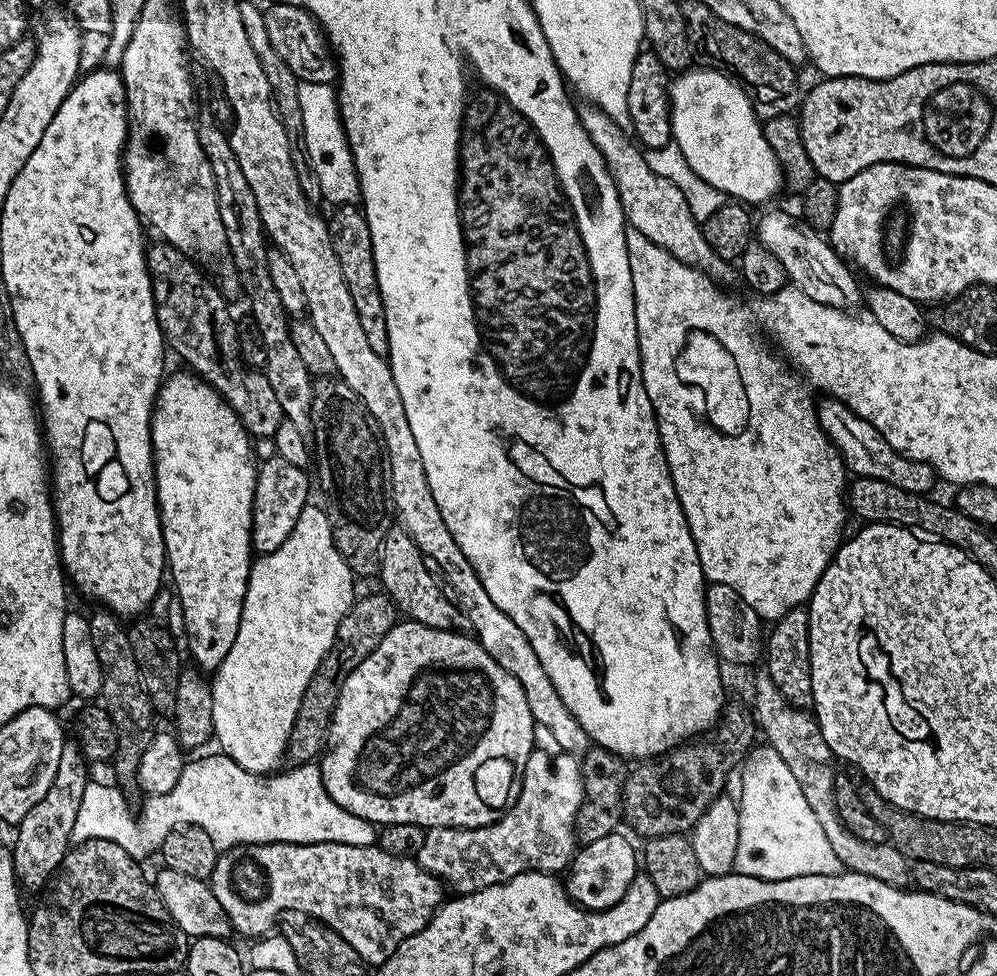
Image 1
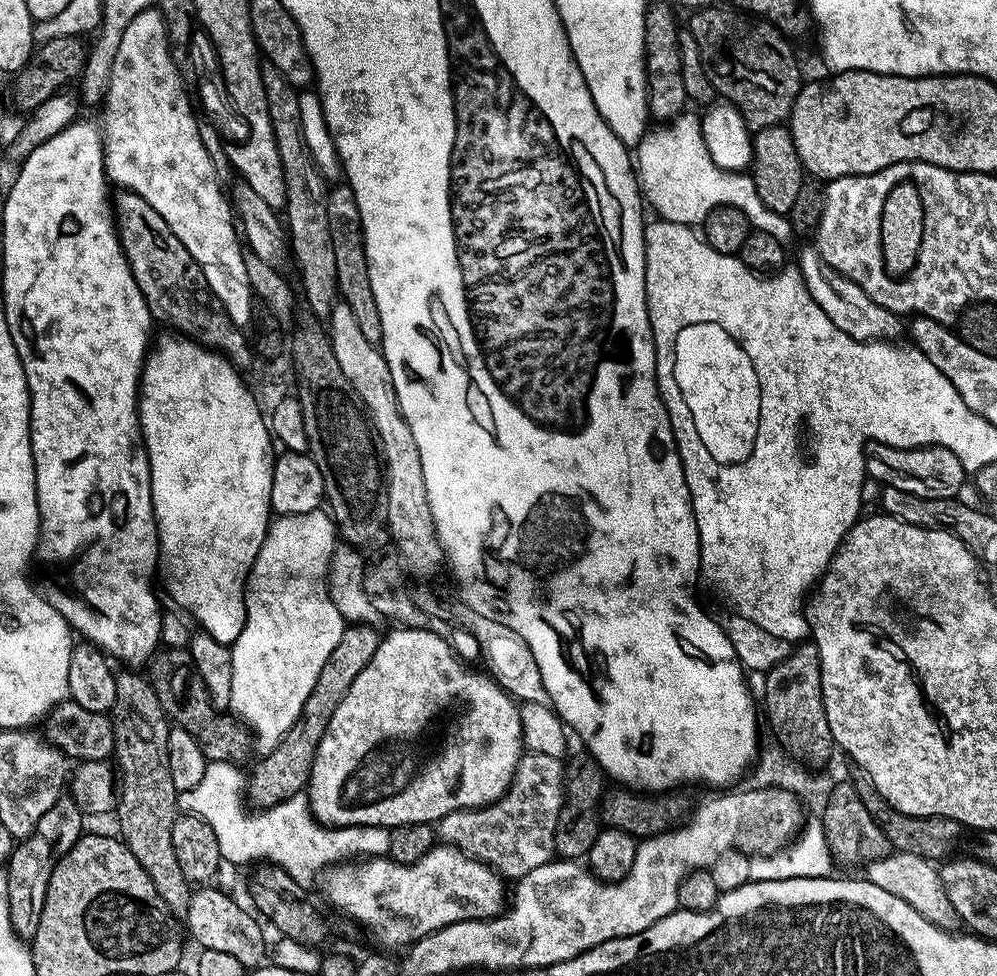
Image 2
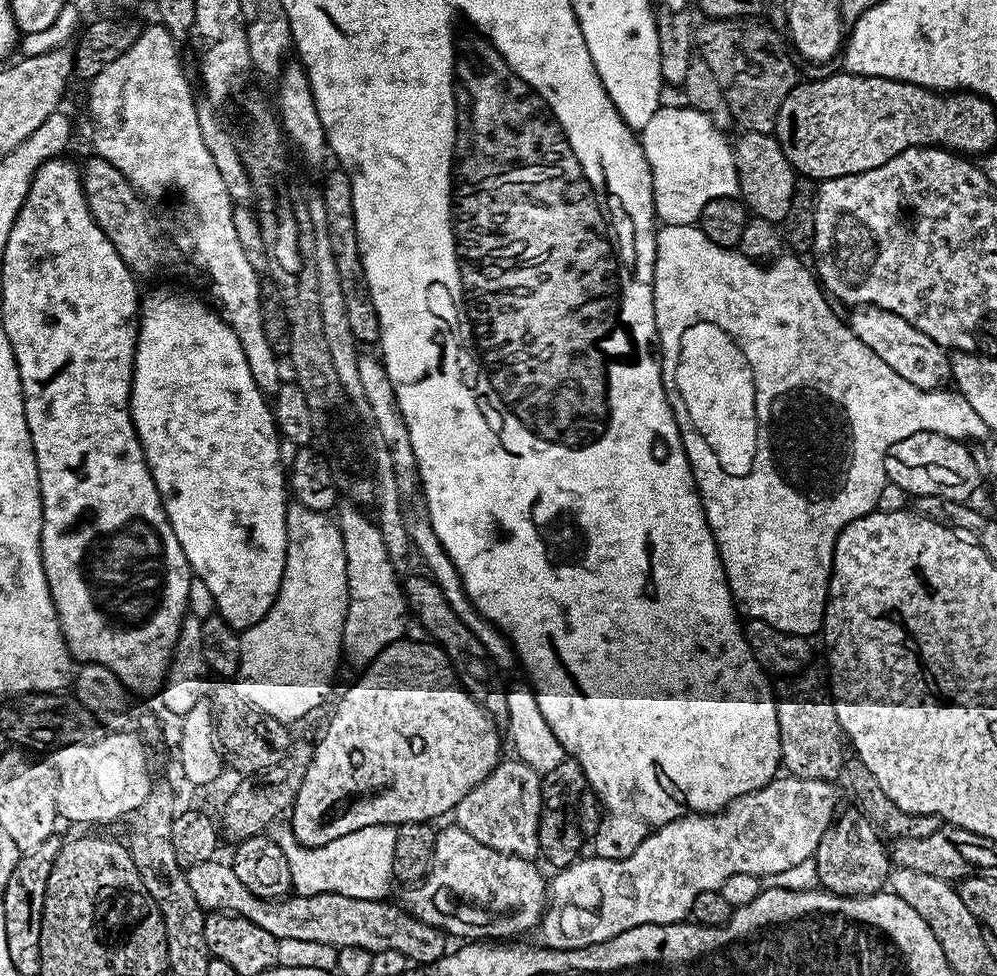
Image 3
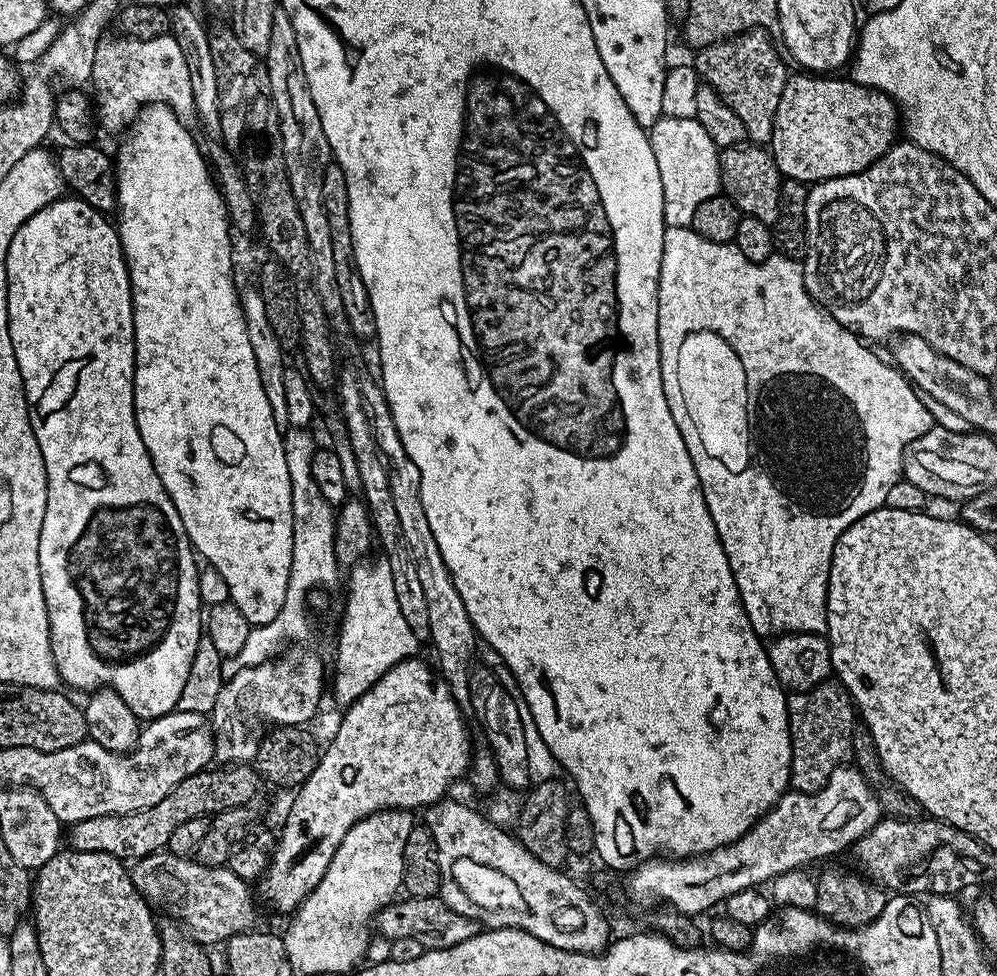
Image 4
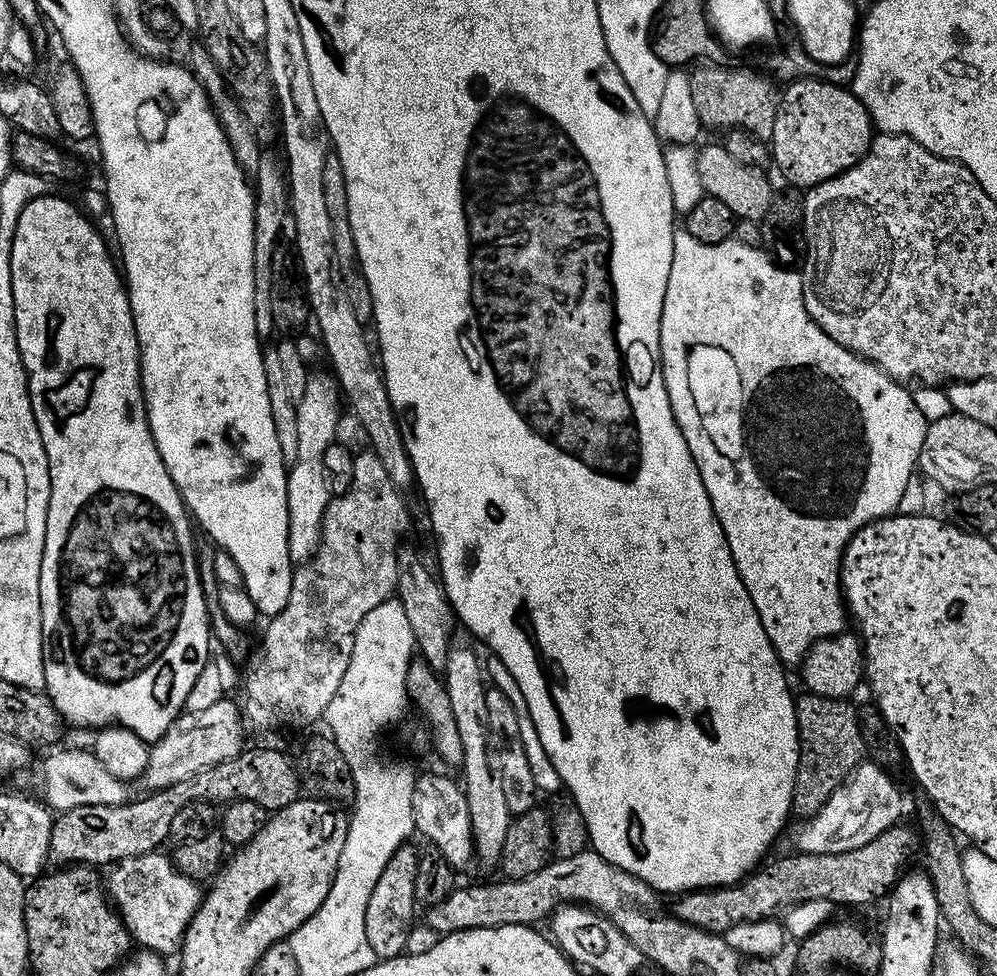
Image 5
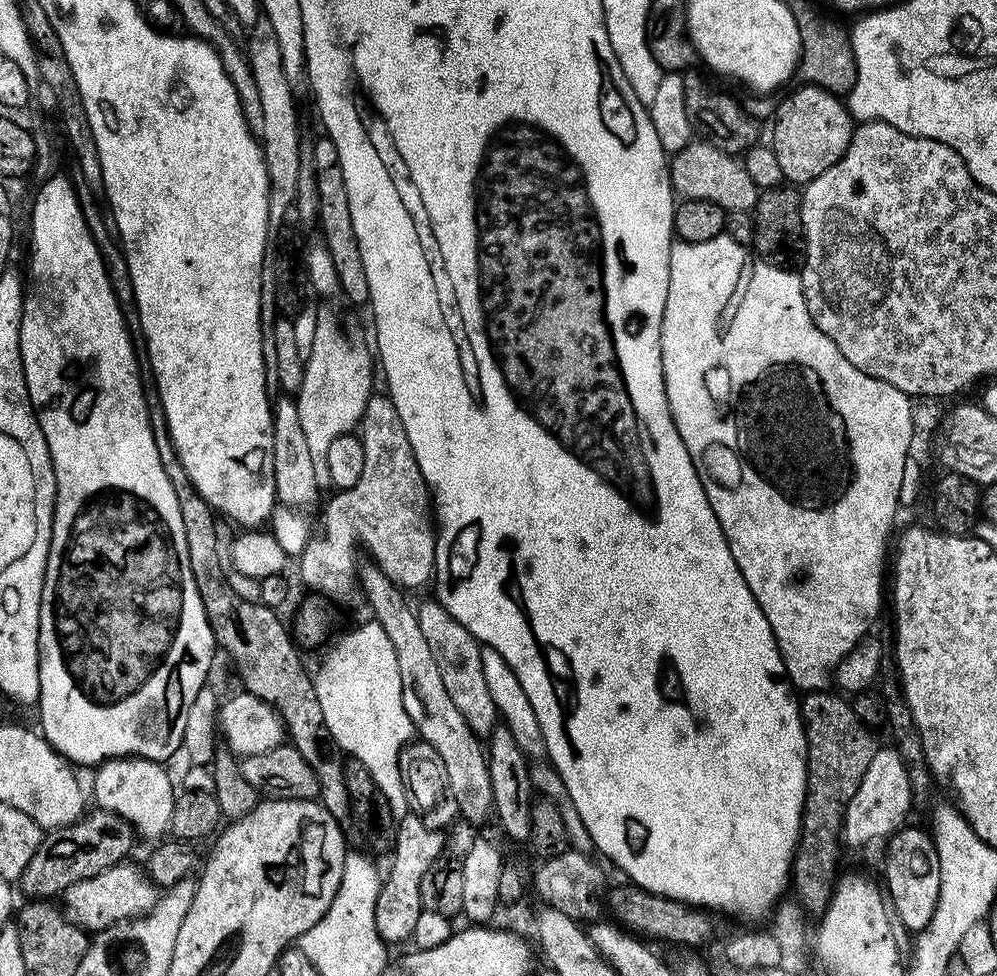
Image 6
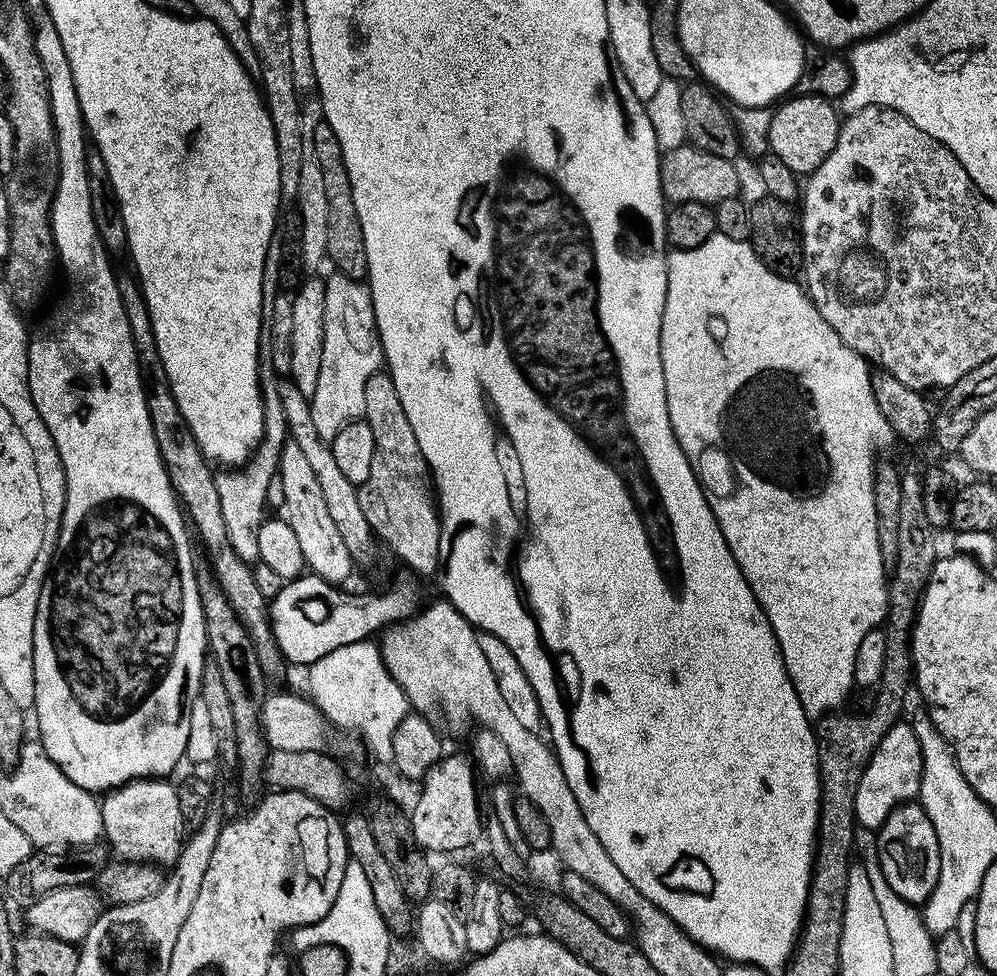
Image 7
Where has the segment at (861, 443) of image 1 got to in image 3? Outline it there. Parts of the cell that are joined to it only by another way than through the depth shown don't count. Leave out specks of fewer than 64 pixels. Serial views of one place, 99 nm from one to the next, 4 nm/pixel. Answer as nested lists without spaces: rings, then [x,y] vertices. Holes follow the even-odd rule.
[[[919,432],[894,442],[884,456],[884,475],[912,498],[917,496],[941,496],[951,500],[967,501],[980,484],[981,465],[976,465],[969,445],[962,440],[943,436],[941,432]]]

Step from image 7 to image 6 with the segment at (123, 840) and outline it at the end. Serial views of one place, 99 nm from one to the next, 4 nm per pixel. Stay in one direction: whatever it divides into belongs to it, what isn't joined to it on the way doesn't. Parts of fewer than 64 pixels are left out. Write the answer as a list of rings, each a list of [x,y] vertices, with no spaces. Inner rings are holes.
[[[141,756],[105,760],[95,769],[92,792],[90,788],[91,799],[92,796],[96,799],[97,809],[121,816],[137,837],[145,836],[151,842],[159,841],[171,829],[174,802],[178,795],[177,789],[172,789],[172,780],[164,768],[167,767],[163,763],[143,760]]]

